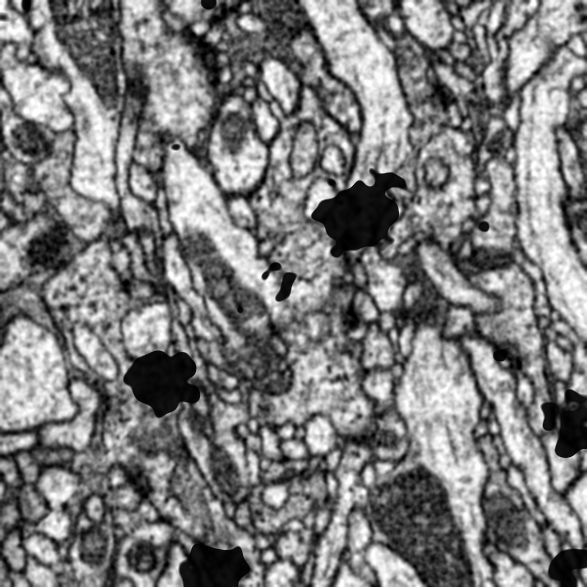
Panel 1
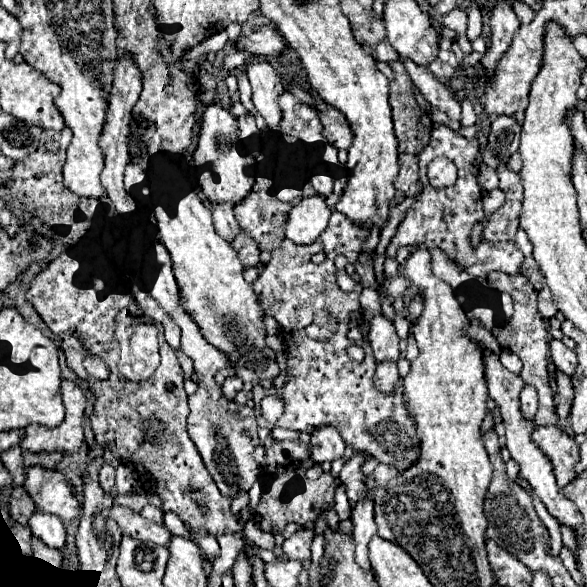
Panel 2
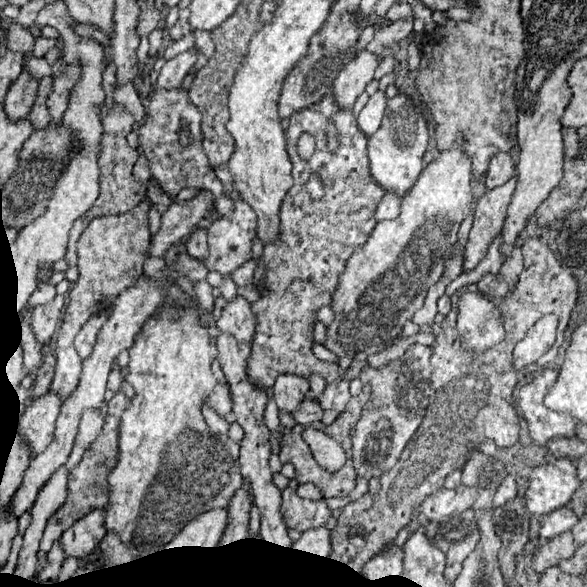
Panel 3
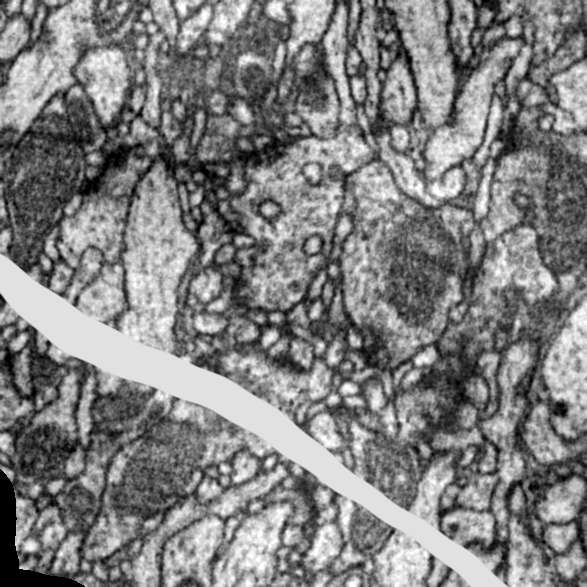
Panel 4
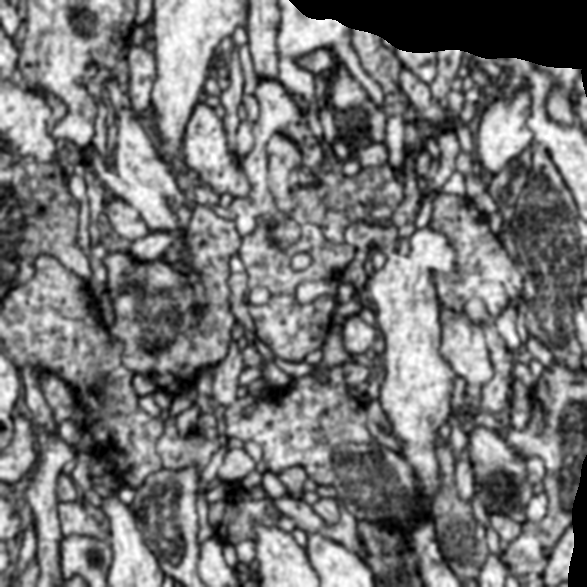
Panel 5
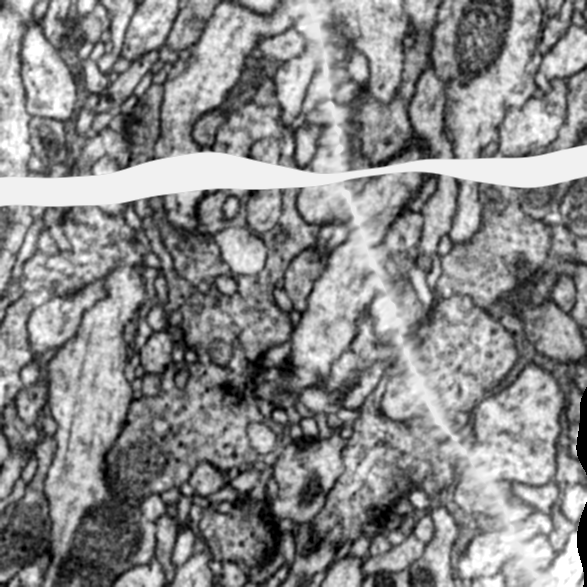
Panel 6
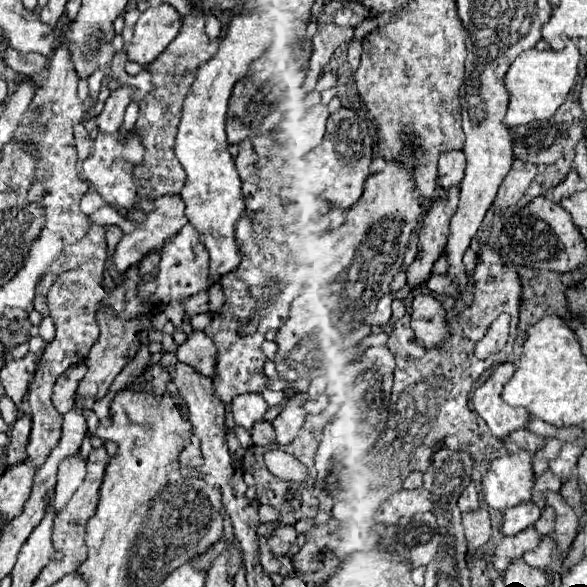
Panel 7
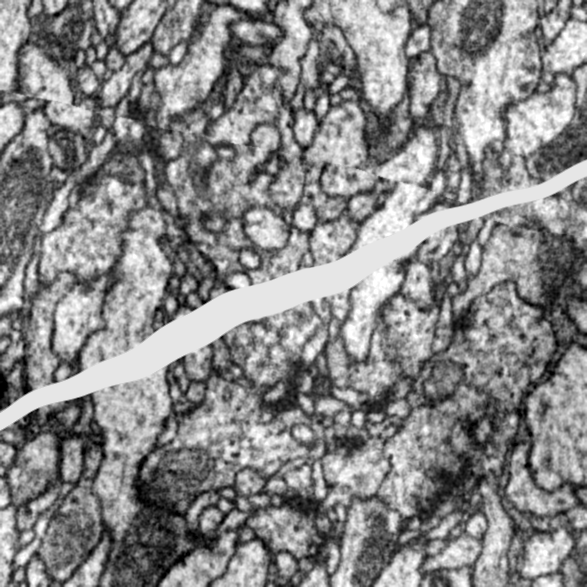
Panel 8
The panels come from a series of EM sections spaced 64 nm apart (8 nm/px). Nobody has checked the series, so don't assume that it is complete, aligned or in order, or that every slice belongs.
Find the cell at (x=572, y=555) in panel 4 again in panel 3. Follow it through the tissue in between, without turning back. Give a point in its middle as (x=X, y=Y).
(x=550, y=553)

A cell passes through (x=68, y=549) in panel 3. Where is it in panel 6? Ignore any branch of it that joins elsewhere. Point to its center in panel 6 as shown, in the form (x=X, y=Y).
(x=24, y=586)

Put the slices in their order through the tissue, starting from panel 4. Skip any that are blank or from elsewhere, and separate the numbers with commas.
4, 5, 8, 6, 2, 1, 3, 7

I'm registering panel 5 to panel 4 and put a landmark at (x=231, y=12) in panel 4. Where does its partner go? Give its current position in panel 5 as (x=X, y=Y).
(x=376, y=66)

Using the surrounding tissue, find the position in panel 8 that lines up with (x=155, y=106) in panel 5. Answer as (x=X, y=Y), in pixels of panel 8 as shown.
(x=403, y=103)

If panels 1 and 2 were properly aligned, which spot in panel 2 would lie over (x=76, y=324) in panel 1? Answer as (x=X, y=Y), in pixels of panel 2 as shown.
(x=69, y=323)

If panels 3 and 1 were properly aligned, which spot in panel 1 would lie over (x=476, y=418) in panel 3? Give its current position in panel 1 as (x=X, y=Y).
(x=131, y=446)

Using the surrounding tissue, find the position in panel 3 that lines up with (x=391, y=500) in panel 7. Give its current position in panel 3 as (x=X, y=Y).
(x=428, y=497)

